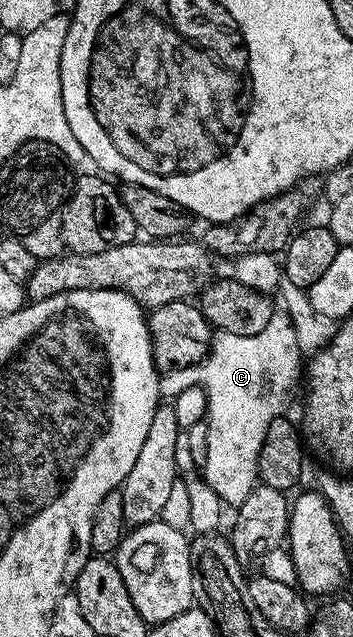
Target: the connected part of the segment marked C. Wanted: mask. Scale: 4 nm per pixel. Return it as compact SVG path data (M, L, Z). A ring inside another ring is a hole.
M276 312L268 322L263 332L254 336L236 336L235 333L219 331L210 345L210 351L202 362L180 368L161 375L158 380L158 393L166 400L172 400L180 392L190 387L202 387L208 396L207 430L214 430L208 434L208 456L205 462L259 462L260 445L268 426L288 411L287 408L300 380L300 372L304 370L301 362L302 351L296 336L296 324L291 318Z

